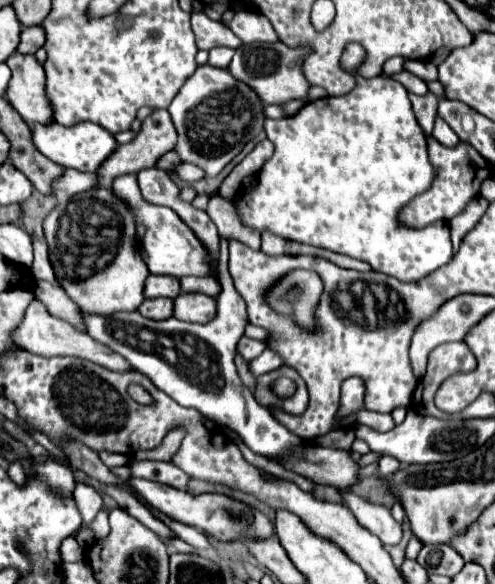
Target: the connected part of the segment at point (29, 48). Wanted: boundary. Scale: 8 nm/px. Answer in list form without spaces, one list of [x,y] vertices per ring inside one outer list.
[[[41,26],[23,28],[21,40],[17,44],[17,52],[19,54],[35,54],[43,44],[45,44],[45,32],[41,32]]]

